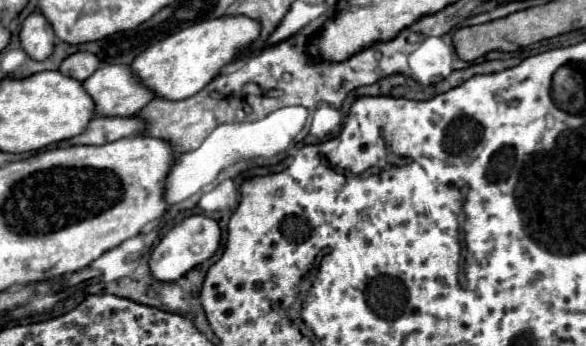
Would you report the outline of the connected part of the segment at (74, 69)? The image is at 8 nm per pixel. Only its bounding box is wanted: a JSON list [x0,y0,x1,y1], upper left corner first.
[59,51,101,81]

